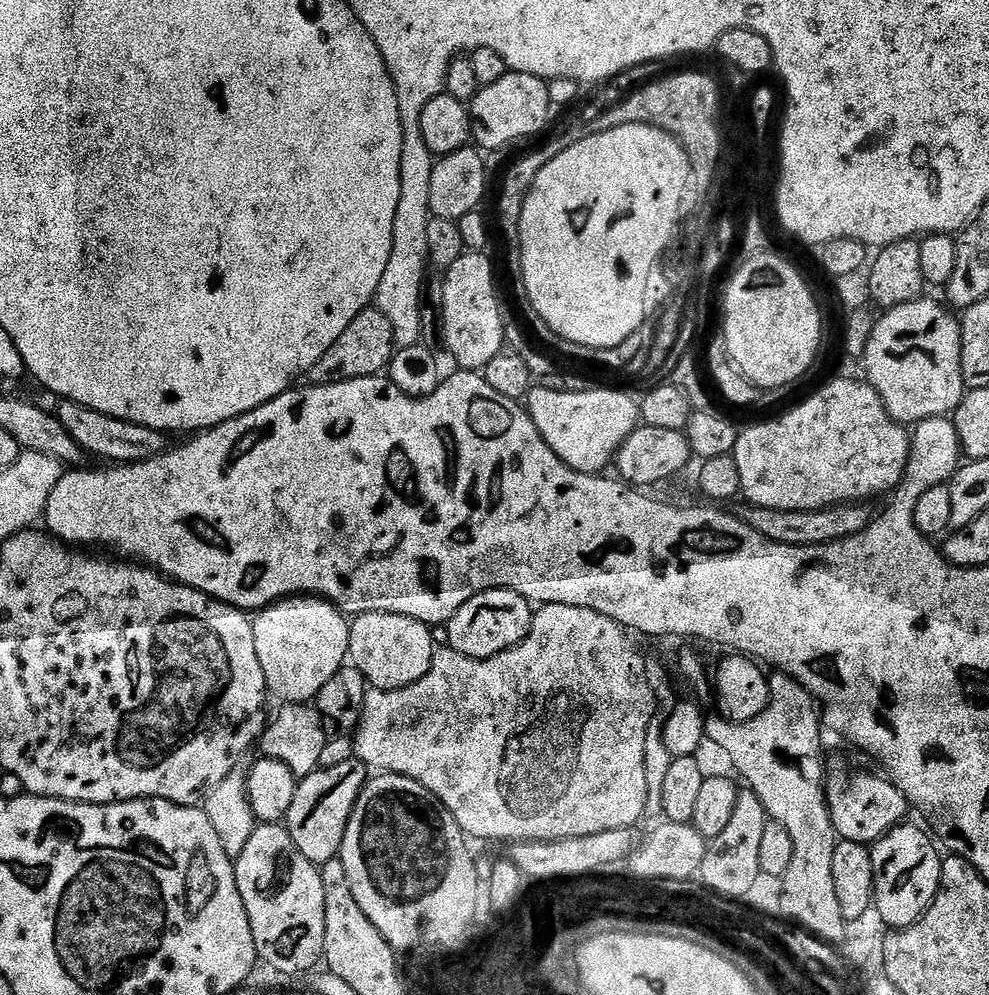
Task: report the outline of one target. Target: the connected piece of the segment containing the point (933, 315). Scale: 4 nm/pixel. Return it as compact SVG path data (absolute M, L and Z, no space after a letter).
M921 298L887 309L873 326L869 345L866 346L862 359L862 365L868 371L867 383L880 395L888 413L905 426L915 426L926 418L955 413L956 407L966 395L962 378L960 322L955 315L951 316L953 313L943 303L941 304L936 300Z

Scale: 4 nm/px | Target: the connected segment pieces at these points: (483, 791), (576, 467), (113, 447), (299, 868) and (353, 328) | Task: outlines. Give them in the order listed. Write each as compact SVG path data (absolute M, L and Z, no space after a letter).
M541 604L535 609L532 617L532 628L528 631L528 637L520 644L514 645L510 650L506 650L502 654L494 654L485 660L475 660L469 656L458 654L453 648L447 646L441 647L440 652L437 651L432 658L430 670L418 682L414 682L405 688L398 690L382 690L381 688L369 687L366 694L366 702L364 703L364 713L360 719L359 728L354 732L354 743L356 745L356 756L367 764L369 769L375 770L377 773L393 772L399 776L406 778L414 778L414 782L418 782L422 786L426 786L426 790L430 790L430 794L437 796L444 803L446 810L450 810L450 814L458 822L458 826L469 837L477 836L480 840L508 840L507 842L515 842L518 840L565 840L566 838L582 838L590 834L602 834L606 830L618 830L619 828L632 828L640 819L646 816L646 734L650 730L650 722L656 717L658 705L654 698L654 690L650 690L648 679L646 678L646 656L632 645L633 637L618 622L614 622L610 618L606 618L606 614L598 614L589 608L582 606L566 606L565 604Z
M533 387L526 397L526 411L534 422L538 434L558 454L558 458L574 472L600 474L604 467L611 465L616 451L630 438L630 434L641 423L640 406L637 397L627 396L624 392L615 392L612 388L588 388L585 392L559 392L556 388Z
M73 400L59 401L58 415L62 426L66 426L70 438L78 442L78 446L85 453L92 456L101 456L101 461L118 464L137 464L155 456L161 456L169 447L169 437L158 430L150 430L146 426L138 426L134 422L126 422L114 418L110 414L102 414L93 408L82 406Z
M283 823L260 824L250 836L250 842L246 842L242 854L234 857L234 863L238 894L242 894L246 918L252 923L257 957L288 976L321 963L326 942L326 890L322 890L320 868L294 846L294 838L290 838L287 827Z
M369 306L361 310L358 318L346 326L342 338L322 354L322 358L308 373L306 380L309 385L337 384L338 382L350 382L354 378L366 378L367 376L379 376L387 369L392 360L392 354L397 347L394 338L394 330L380 309Z

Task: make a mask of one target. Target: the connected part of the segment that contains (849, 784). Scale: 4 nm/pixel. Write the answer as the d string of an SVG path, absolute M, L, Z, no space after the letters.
M829 755L826 760L826 795L832 825L840 840L869 846L884 837L892 828L909 819L910 805L902 790L883 775L871 776L860 772L852 776L848 764L840 756Z

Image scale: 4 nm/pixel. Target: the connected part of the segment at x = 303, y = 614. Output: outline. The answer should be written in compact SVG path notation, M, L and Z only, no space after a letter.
M285 598L277 600L276 603L268 605L259 613L260 617L252 620L252 629L254 630L254 646L258 650L258 662L262 662L262 674L266 674L266 682L268 683L268 691L273 697L276 696L280 702L284 704L307 704L315 701L316 695L322 690L322 686L326 686L326 682L330 682L330 678L334 678L334 674L338 674L338 670L345 667L346 661L349 659L348 643L350 642L350 620L345 613L341 612L334 604L329 604L323 598Z

